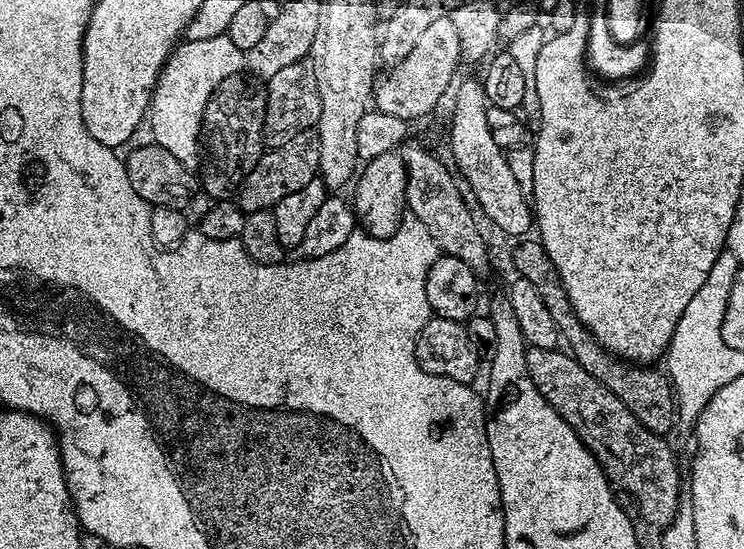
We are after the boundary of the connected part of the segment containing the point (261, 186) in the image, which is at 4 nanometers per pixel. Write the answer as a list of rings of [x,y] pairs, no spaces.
[[[307,128],[290,142],[282,142],[282,146],[268,148],[258,158],[254,170],[246,174],[238,189],[238,203],[246,214],[254,211],[272,209],[286,194],[294,194],[294,190],[302,190],[306,182],[317,179],[320,171],[320,155],[318,154],[318,134],[315,128]]]

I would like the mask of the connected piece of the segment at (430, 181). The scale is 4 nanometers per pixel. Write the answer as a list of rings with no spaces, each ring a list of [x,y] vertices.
[[[439,155],[428,160],[426,168],[416,168],[407,174],[405,207],[409,215],[415,216],[429,231],[437,249],[443,254],[459,258],[475,272],[482,272],[488,264],[488,248],[478,224],[468,208],[469,201],[463,189],[458,188],[451,172]]]

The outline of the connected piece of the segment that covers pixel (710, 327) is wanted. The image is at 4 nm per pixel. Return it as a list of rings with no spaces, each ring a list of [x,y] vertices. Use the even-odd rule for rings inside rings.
[[[710,280],[710,284],[700,294],[694,294],[675,326],[664,360],[677,399],[677,419],[681,425],[688,427],[695,423],[706,403],[724,386],[726,354],[721,328],[725,314],[720,306],[720,296],[722,292],[716,292],[716,280]],[[716,296],[718,302],[714,306],[712,298]]]

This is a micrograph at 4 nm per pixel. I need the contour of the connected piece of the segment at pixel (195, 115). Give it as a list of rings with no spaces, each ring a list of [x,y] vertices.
[[[227,34],[218,38],[184,40],[173,48],[162,66],[156,85],[152,87],[152,101],[148,104],[147,127],[152,127],[151,139],[166,150],[182,166],[196,170],[202,164],[202,118],[210,94],[226,78],[245,71],[245,53],[230,42]]]

